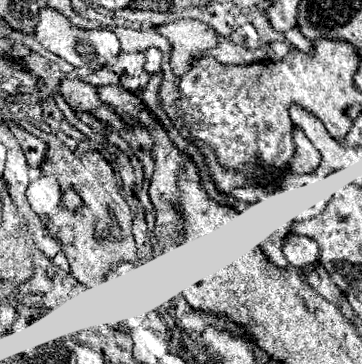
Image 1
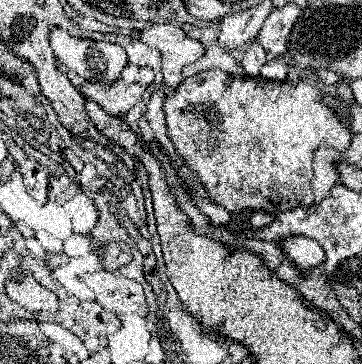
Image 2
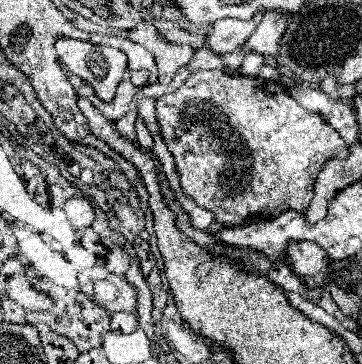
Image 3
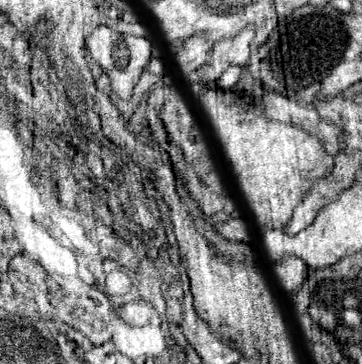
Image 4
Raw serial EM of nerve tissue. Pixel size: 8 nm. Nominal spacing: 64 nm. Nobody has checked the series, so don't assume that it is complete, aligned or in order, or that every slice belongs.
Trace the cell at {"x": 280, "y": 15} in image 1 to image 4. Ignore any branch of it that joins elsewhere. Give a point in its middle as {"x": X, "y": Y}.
{"x": 238, "y": 52}

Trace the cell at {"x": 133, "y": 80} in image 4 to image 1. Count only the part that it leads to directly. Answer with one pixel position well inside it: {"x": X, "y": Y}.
{"x": 89, "y": 48}

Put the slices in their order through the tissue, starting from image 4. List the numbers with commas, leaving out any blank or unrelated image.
4, 3, 2, 1

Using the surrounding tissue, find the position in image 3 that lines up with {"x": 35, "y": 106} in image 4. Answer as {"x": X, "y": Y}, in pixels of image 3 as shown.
{"x": 13, "y": 118}

